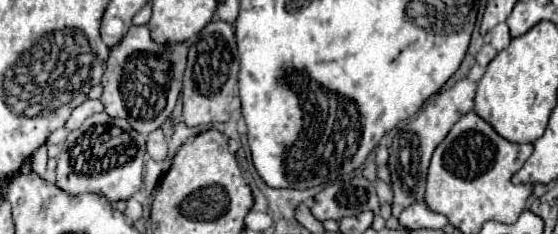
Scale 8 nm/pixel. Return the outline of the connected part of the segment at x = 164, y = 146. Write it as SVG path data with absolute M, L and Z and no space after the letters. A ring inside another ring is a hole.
M156 129L148 135L148 143L146 143L146 149L150 153L150 157L154 161L162 161L166 157L166 151L168 151L168 143L166 143L166 137L162 133L162 129Z

